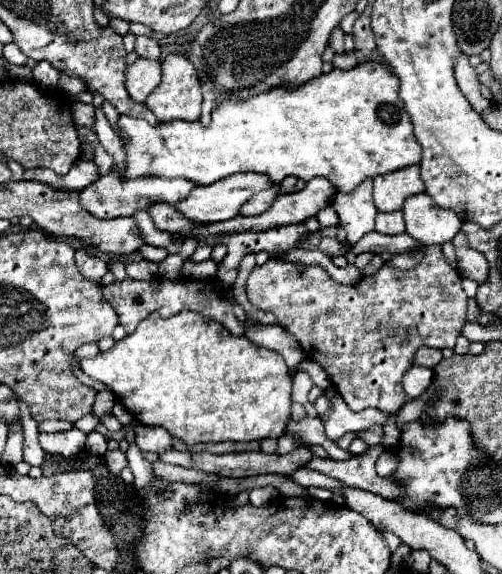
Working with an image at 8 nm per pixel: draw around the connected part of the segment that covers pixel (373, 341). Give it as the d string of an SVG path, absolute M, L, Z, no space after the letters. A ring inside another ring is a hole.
M428 246L424 258L422 258L420 264L418 264L416 268L412 268L412 270L398 270L398 268L392 268L389 264L384 264L374 276L364 276L364 278L362 278L358 284L354 284L354 286L344 286L344 284L334 282L322 266L306 266L302 272L300 272L298 268L300 268L300 264L290 264L290 262L282 262L282 260L274 260L274 258L270 258L270 260L268 260L266 264L262 264L262 266L256 266L256 268L252 270L250 278L246 280L248 300L250 300L256 308L260 308L260 310L264 310L264 312L272 312L272 314L276 316L278 324L280 324L282 328L286 328L286 330L300 342L300 346L302 346L306 358L318 362L318 364L328 372L332 384L338 388L338 392L342 394L342 398L346 400L346 404L348 404L350 410L356 410L356 412L358 412L358 410L364 410L364 408L378 408L378 410L388 412L388 414L398 412L398 410L402 408L402 404L406 402L406 394L404 394L404 390L402 390L402 376L404 376L404 372L412 366L410 360L414 358L414 352L416 352L418 348L422 348L422 346L440 348L440 350L444 350L444 348L454 348L454 346L456 346L456 338L462 334L462 326L466 324L468 296L466 296L464 290L462 290L462 278L458 276L458 272L456 272L454 268L450 268L450 264L446 262L446 258L444 258L440 246Z

